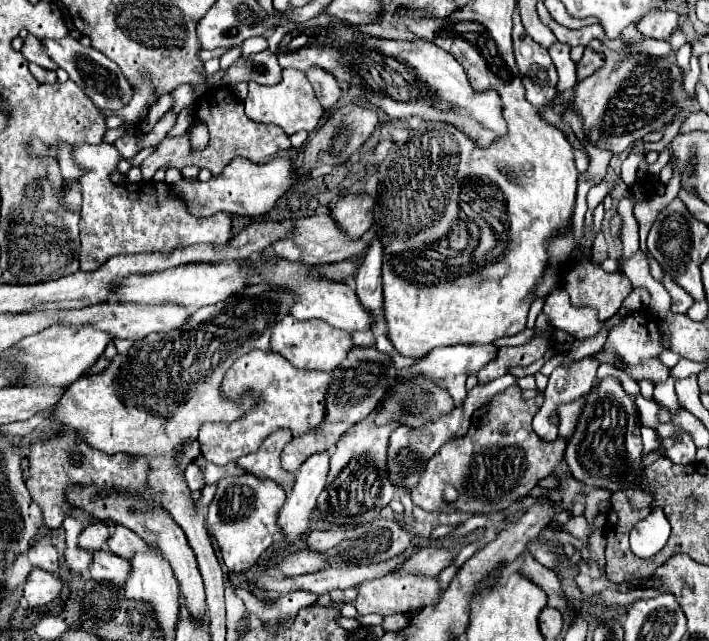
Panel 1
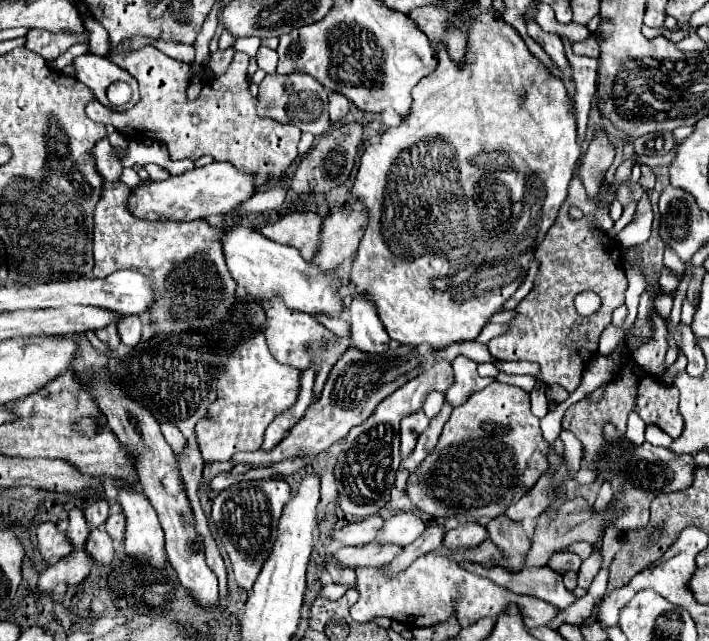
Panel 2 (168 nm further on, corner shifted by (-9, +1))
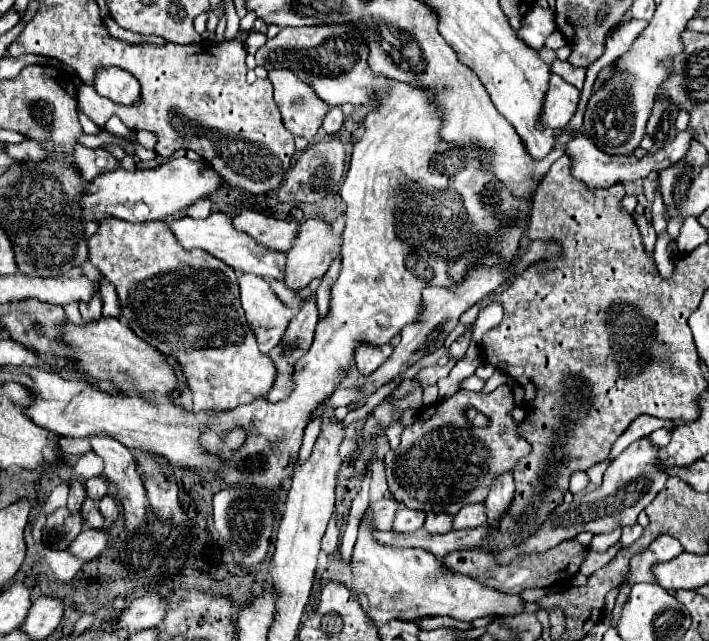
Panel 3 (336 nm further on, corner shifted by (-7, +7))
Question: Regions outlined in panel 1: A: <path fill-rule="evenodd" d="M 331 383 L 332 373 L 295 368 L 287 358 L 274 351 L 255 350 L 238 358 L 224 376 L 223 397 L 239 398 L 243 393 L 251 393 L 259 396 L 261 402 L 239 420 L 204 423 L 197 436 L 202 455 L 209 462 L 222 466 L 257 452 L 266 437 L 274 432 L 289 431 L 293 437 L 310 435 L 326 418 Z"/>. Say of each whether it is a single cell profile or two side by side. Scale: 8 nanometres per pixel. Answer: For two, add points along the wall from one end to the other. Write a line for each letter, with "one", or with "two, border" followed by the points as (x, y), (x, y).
A: one

